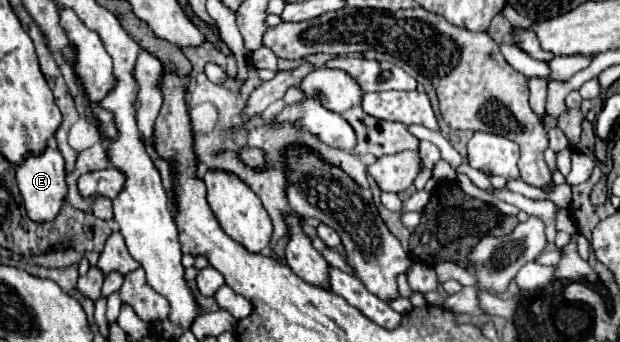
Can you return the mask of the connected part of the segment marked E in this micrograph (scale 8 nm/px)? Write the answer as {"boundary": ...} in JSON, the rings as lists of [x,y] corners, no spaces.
{"boundary":[[[46,146],[40,154],[28,154],[20,164],[16,164],[16,182],[26,204],[26,212],[34,222],[54,220],[62,206],[62,200],[66,198],[64,178],[66,178],[64,158],[60,150],[54,146]]]}

